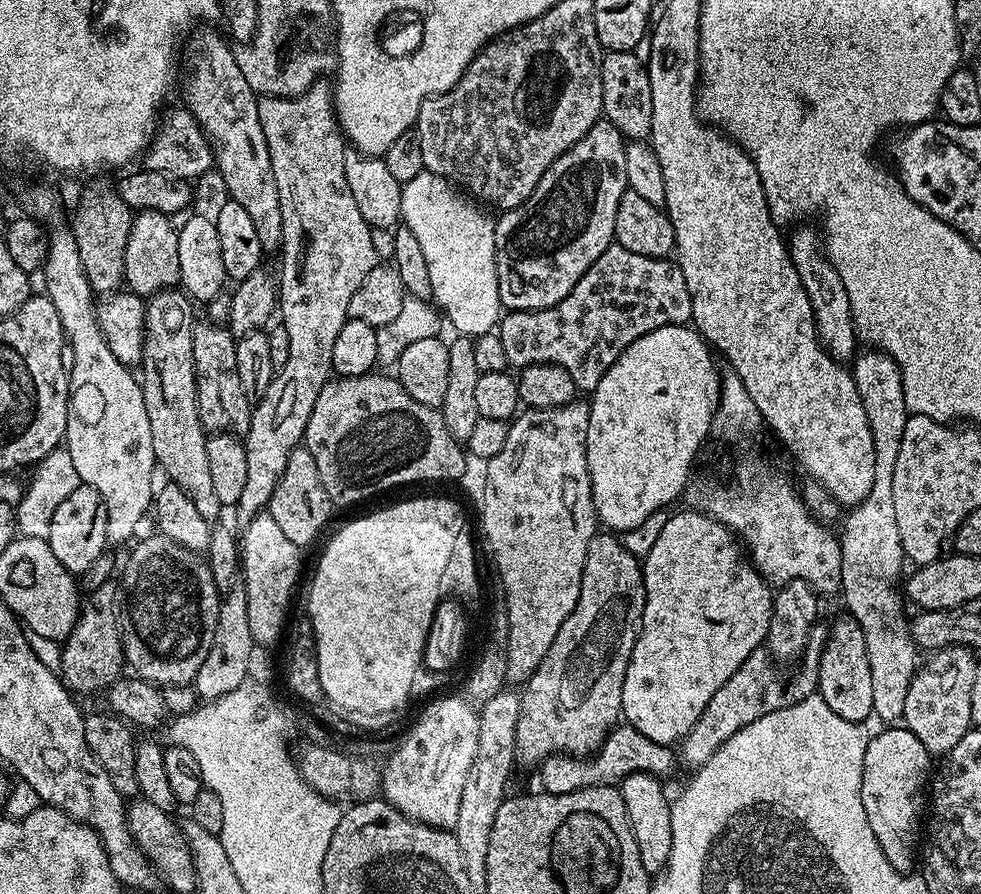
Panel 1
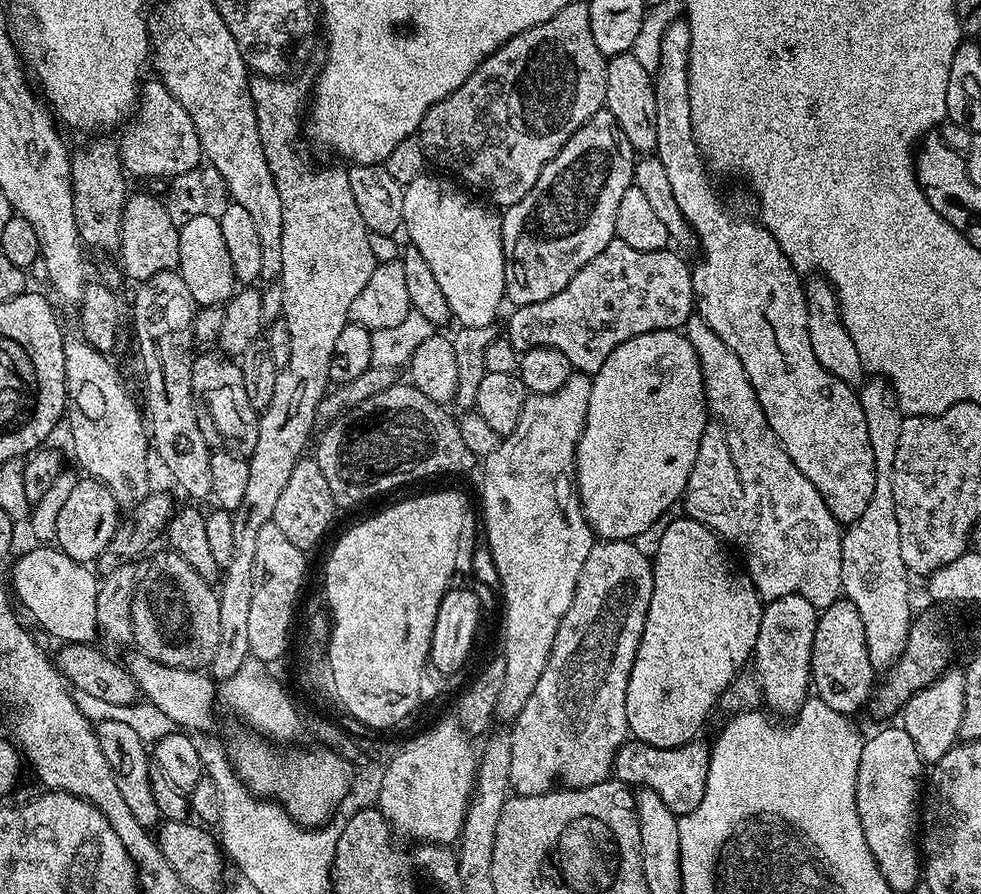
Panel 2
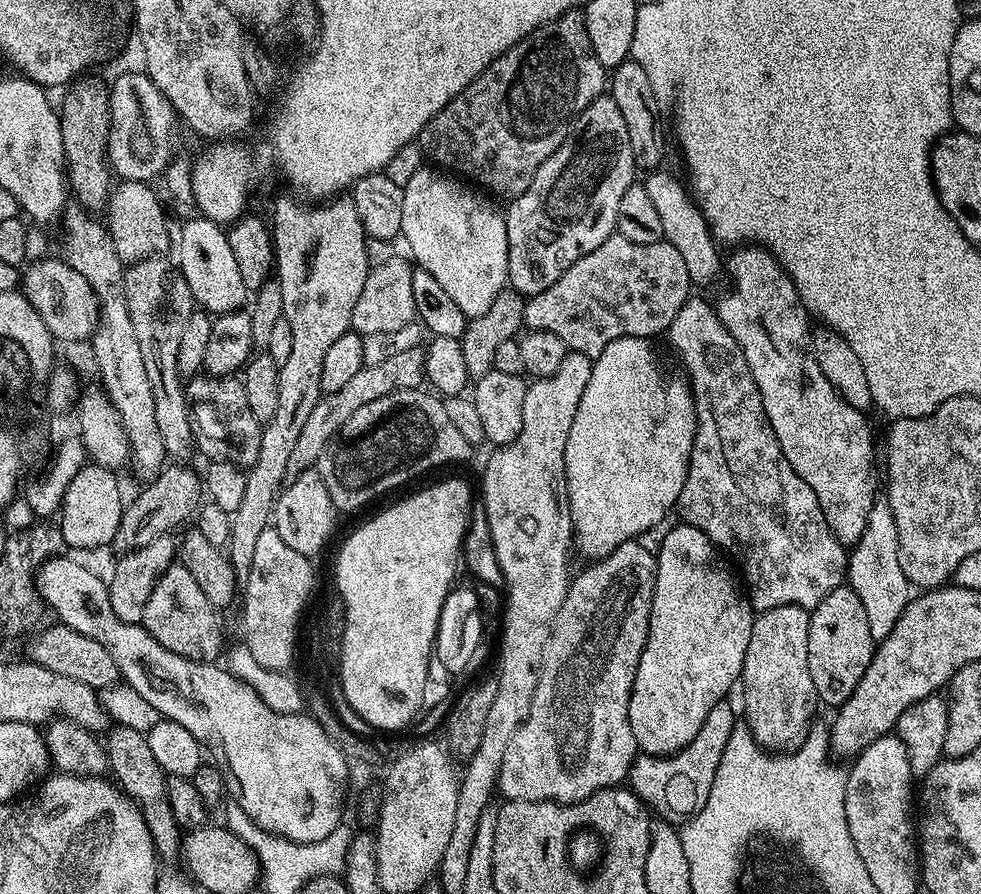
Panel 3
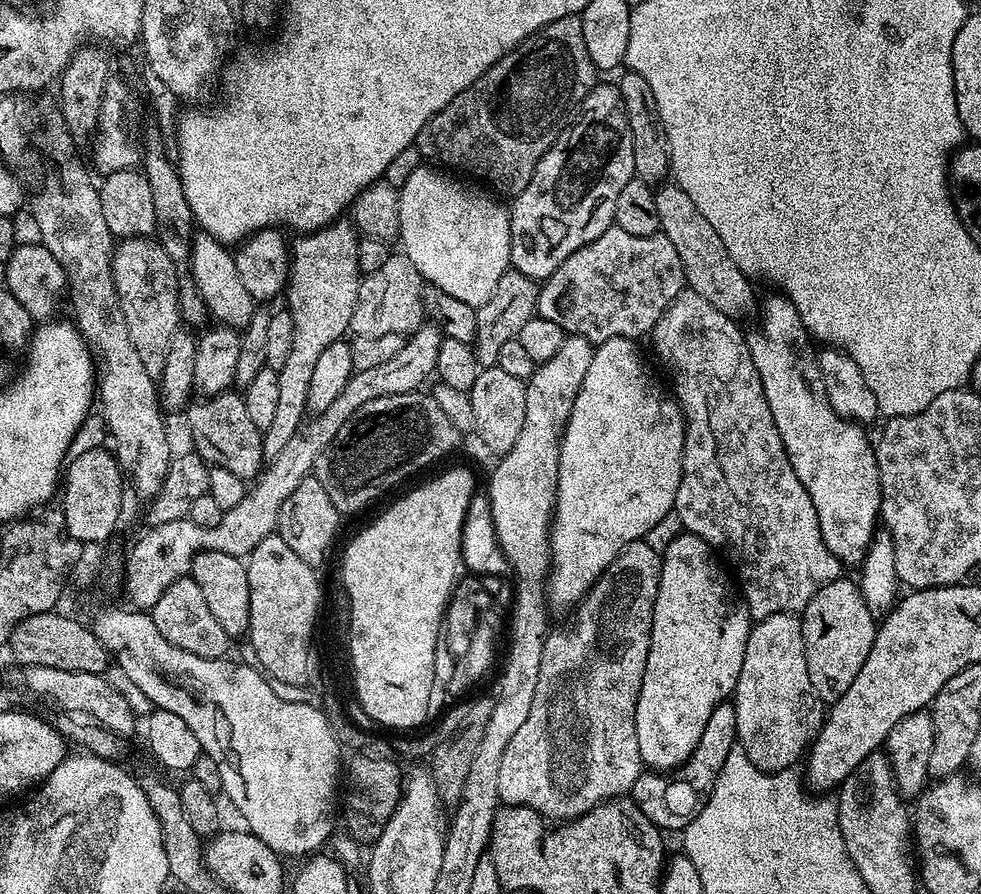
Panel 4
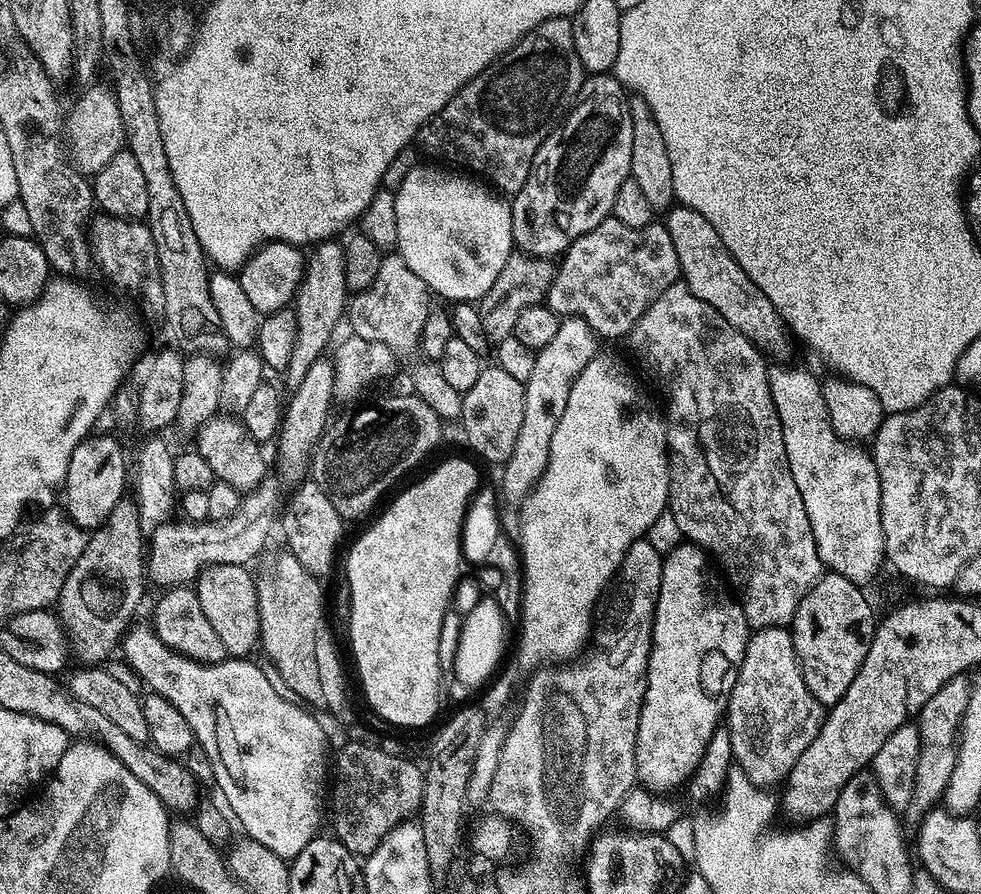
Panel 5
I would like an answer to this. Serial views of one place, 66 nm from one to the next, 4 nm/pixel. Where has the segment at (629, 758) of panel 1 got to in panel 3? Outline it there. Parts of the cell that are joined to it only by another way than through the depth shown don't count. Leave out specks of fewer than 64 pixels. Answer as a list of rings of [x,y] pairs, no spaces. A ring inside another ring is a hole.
[[[725,698],[716,703],[714,710],[706,714],[702,730],[694,734],[694,742],[687,744],[681,752],[672,756],[640,754],[633,760],[628,771],[627,787],[653,813],[662,811],[665,804],[669,814],[677,816],[672,818],[684,822],[696,816],[702,806],[706,806],[706,798],[710,798],[710,786],[714,786],[714,774],[718,774],[718,762],[722,762],[722,754],[726,754],[726,742],[730,742],[730,734],[734,734],[738,727],[738,712],[732,709],[730,701]]]

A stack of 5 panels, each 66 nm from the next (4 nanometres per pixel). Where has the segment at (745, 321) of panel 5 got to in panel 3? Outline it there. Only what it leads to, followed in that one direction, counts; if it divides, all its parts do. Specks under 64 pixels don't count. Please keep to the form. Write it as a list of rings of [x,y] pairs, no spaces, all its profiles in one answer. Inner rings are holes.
[[[652,170],[645,175],[648,177],[643,177],[646,195],[655,206],[658,219],[662,221],[664,239],[674,246],[674,250],[678,250],[678,254],[682,254],[693,285],[708,284],[722,276],[722,256],[720,260],[719,252],[721,249],[712,235],[712,229],[708,226],[707,217],[700,211],[685,181],[683,179],[680,181],[672,172],[664,171]]]

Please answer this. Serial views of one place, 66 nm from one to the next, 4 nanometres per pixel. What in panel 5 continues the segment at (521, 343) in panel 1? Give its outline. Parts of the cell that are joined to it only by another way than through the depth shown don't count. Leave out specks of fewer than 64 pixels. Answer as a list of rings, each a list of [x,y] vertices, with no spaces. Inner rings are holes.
[[[613,215],[598,222],[594,230],[582,234],[582,238],[575,240],[559,257],[555,270],[556,277],[550,282],[546,297],[548,308],[554,310],[561,318],[577,316],[579,320],[584,320],[600,338],[627,337],[638,322],[638,318],[646,314],[654,298],[658,298],[662,290],[666,290],[681,279],[678,254],[674,250],[674,242],[670,242],[670,234],[663,223],[653,222],[641,228],[635,228],[618,222],[618,218]]]

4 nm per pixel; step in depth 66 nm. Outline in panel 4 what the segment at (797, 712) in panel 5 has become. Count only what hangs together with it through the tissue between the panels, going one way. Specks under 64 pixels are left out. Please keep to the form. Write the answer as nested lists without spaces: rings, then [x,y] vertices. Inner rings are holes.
[[[783,612],[753,623],[746,638],[746,654],[742,658],[742,670],[738,674],[734,703],[738,714],[736,739],[746,758],[750,758],[754,766],[758,766],[763,772],[783,772],[791,769],[795,765],[792,763],[807,753],[812,741],[816,739],[816,733],[824,724],[826,704],[810,682],[810,670],[806,670],[799,615]]]

